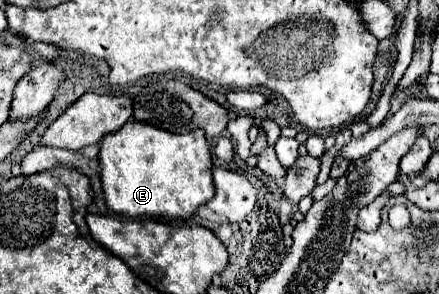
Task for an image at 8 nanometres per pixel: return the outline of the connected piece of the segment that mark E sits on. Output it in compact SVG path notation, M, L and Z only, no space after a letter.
M131 119L119 131L103 137L99 161L107 207L125 217L165 217L185 221L215 195L211 151L199 129L175 135Z

